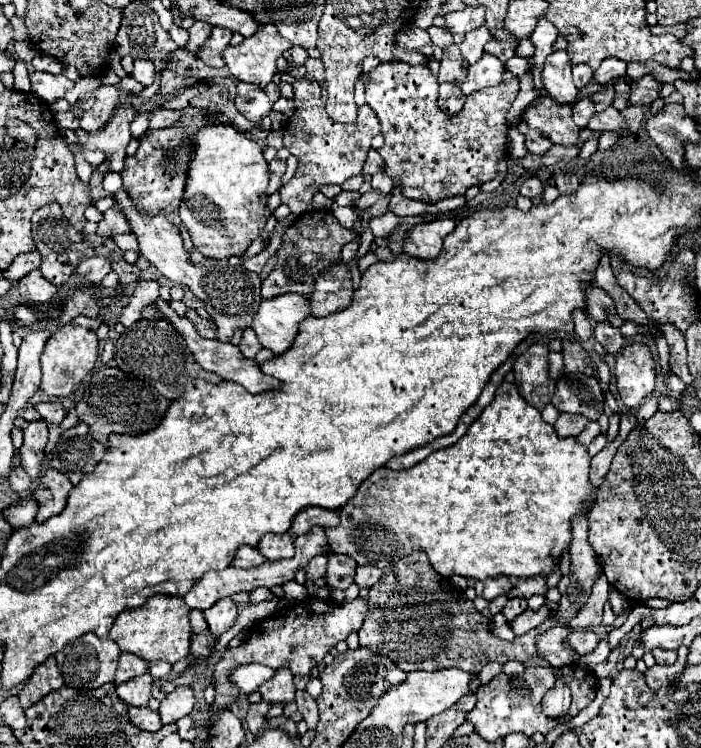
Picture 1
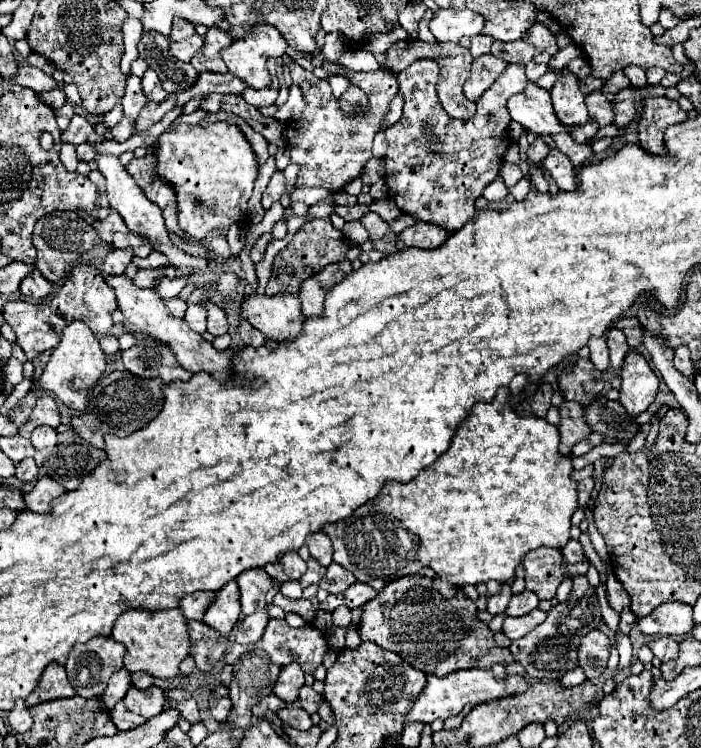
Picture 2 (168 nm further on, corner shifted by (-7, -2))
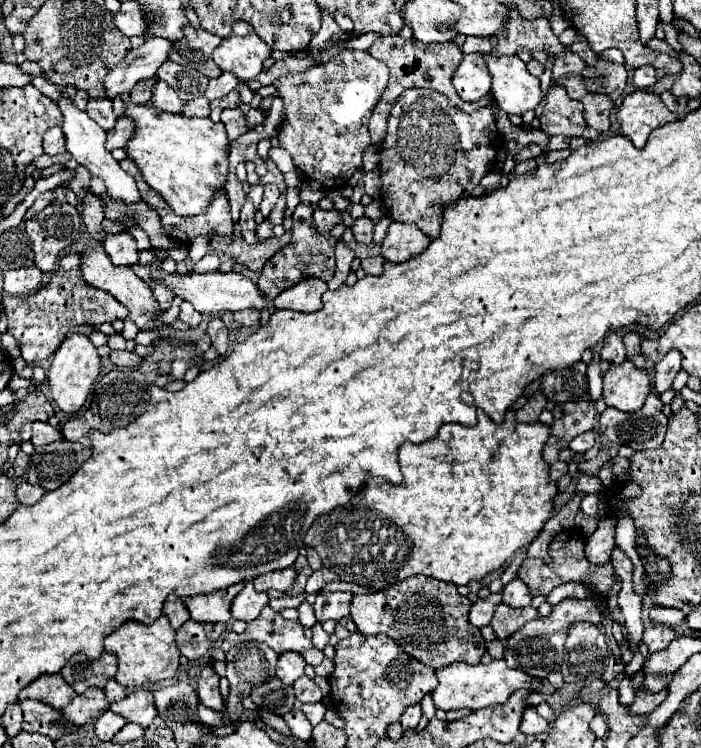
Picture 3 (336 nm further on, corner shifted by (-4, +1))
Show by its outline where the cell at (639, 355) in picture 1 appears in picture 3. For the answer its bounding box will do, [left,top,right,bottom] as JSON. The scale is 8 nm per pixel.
[604,360,650,412]

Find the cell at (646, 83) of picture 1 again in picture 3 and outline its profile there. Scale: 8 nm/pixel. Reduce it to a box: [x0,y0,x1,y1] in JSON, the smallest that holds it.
[582,94,614,132]

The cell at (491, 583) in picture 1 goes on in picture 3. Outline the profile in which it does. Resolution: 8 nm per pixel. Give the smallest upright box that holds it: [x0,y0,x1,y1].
[470,592,502,628]

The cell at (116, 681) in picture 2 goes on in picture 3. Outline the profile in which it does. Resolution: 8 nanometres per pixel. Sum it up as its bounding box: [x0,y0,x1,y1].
[62,688,108,726]

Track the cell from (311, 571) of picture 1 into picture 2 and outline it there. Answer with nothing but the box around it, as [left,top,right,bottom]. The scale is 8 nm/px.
[299,557,325,589]

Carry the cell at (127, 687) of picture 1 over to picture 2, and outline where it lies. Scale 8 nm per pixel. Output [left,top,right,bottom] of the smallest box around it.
[123,685,165,719]

